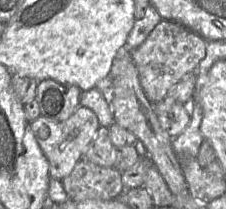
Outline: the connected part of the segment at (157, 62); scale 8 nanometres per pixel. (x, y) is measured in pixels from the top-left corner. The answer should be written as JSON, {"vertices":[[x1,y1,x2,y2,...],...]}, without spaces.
{"vertices":[[162,19,145,41,132,50,132,58,147,99,151,103,160,102,184,75,196,72,205,57,206,45,207,41,198,33,177,22]]}

